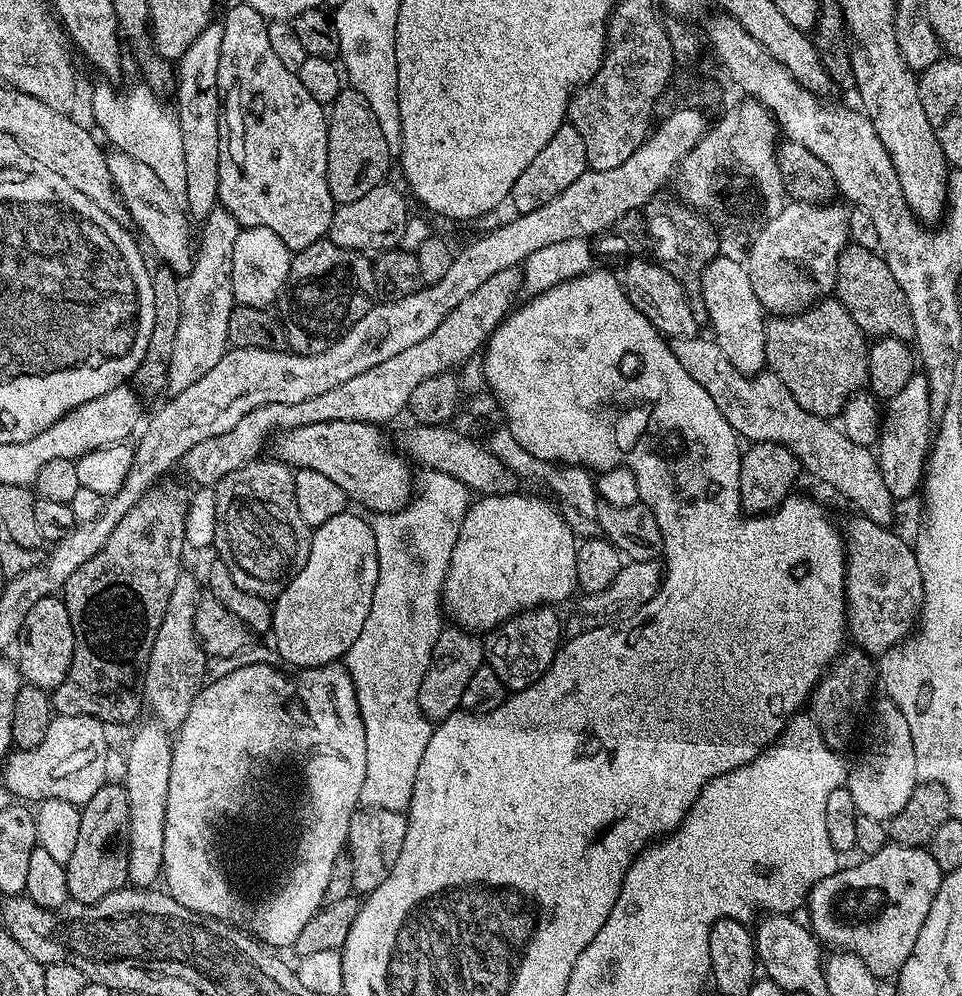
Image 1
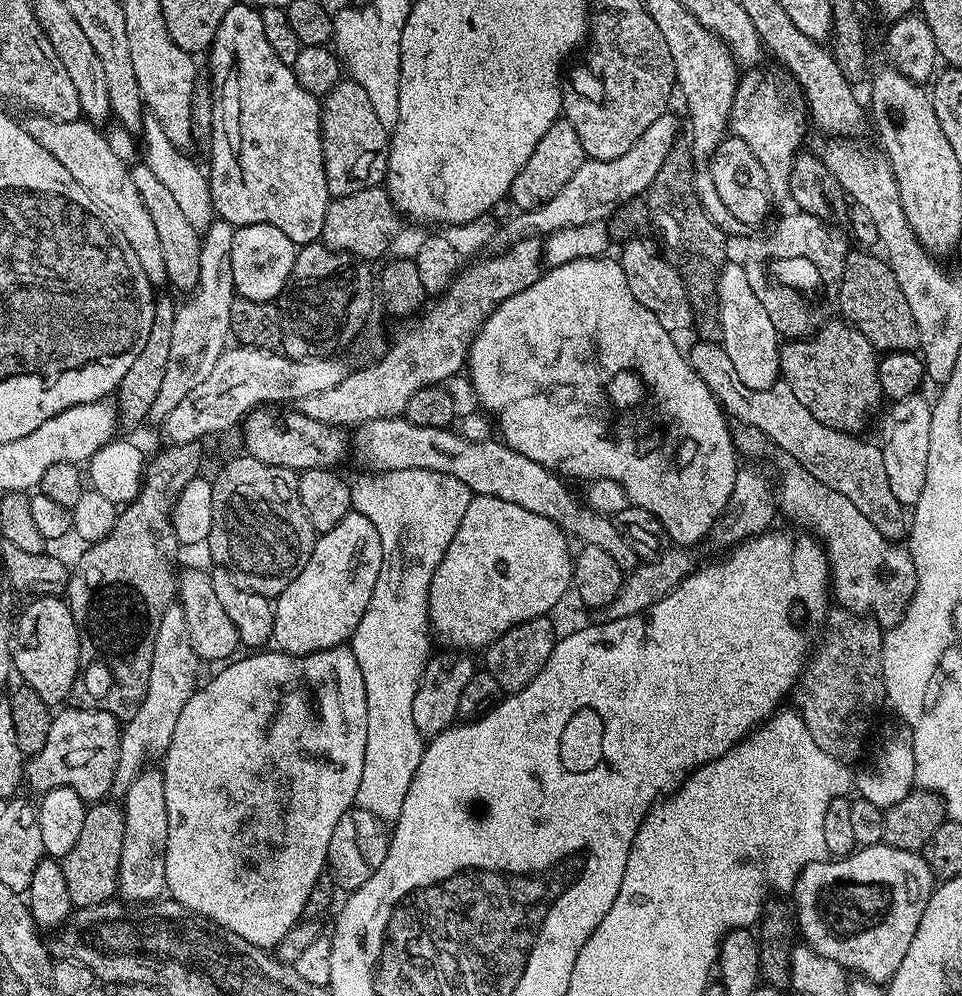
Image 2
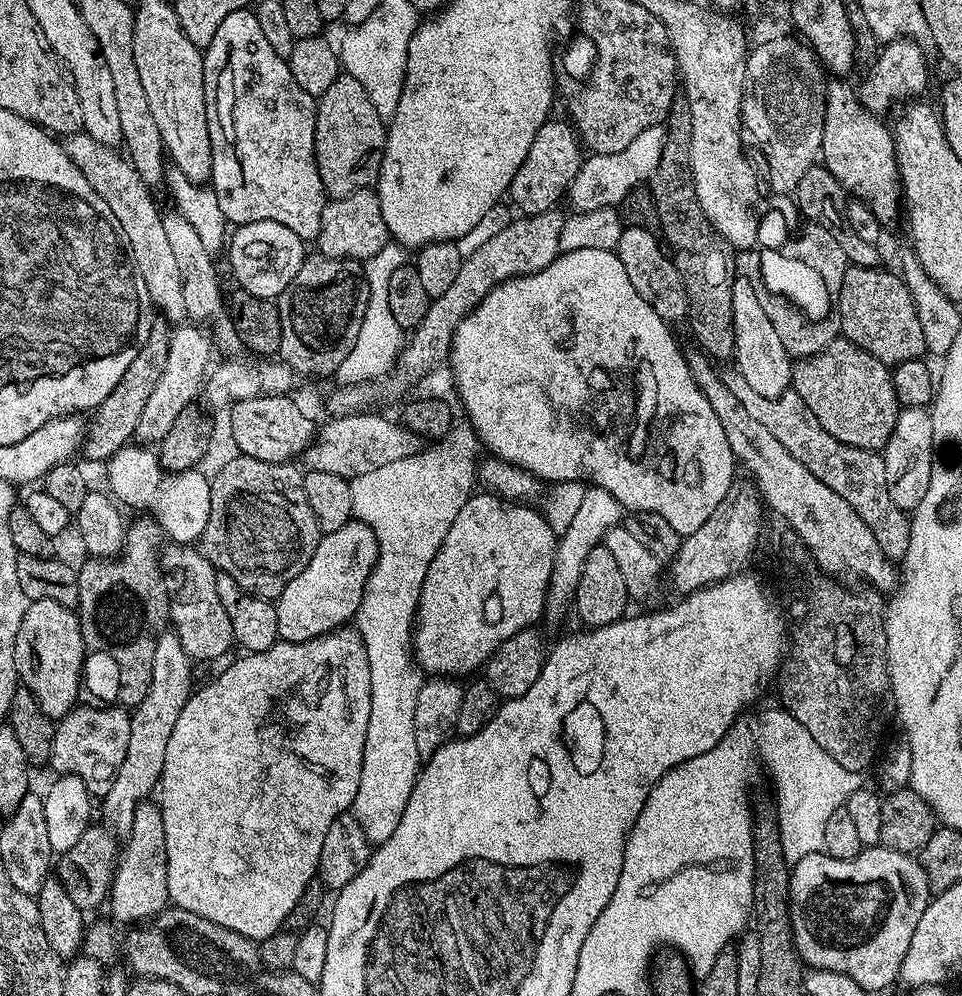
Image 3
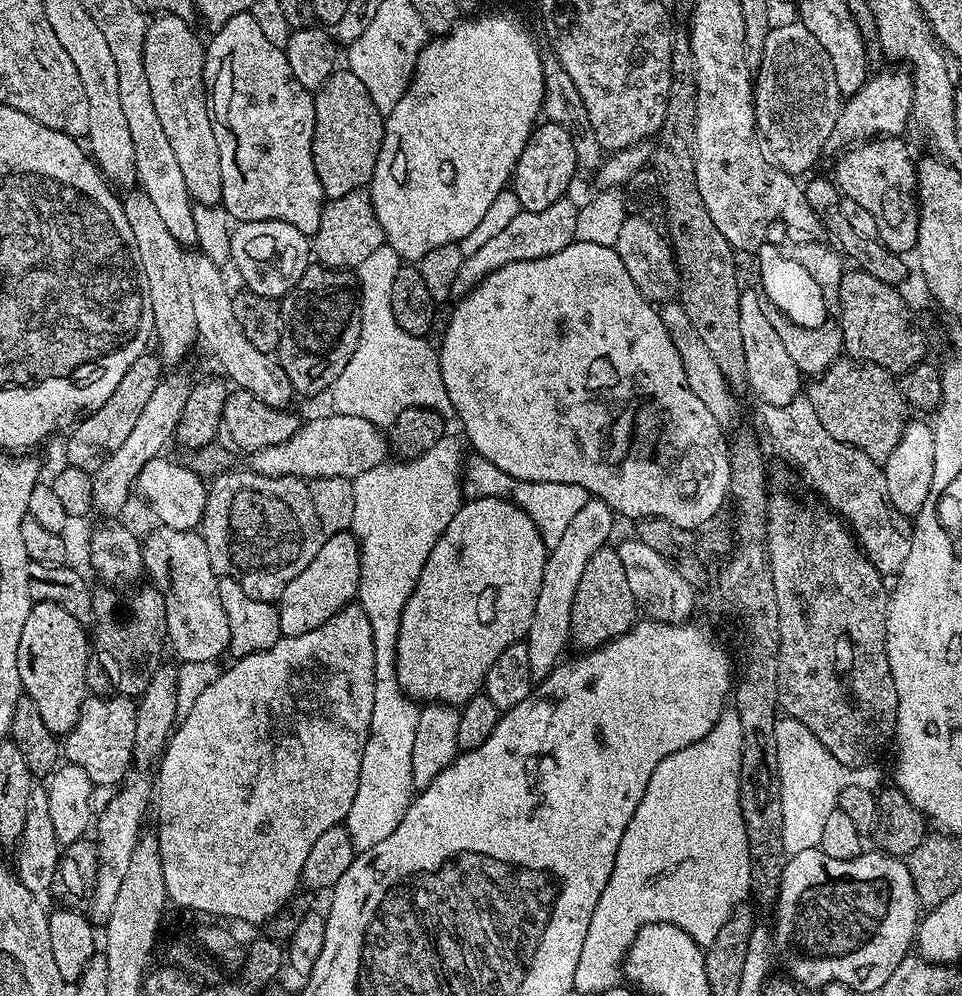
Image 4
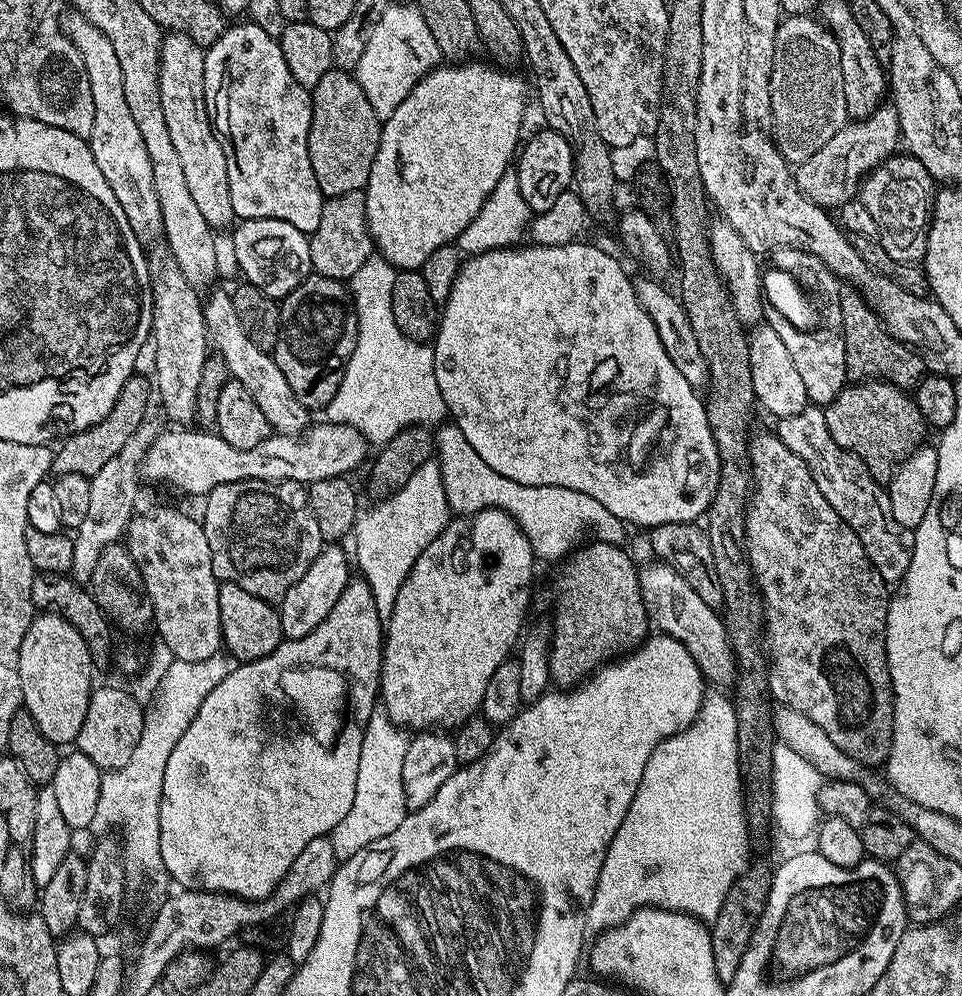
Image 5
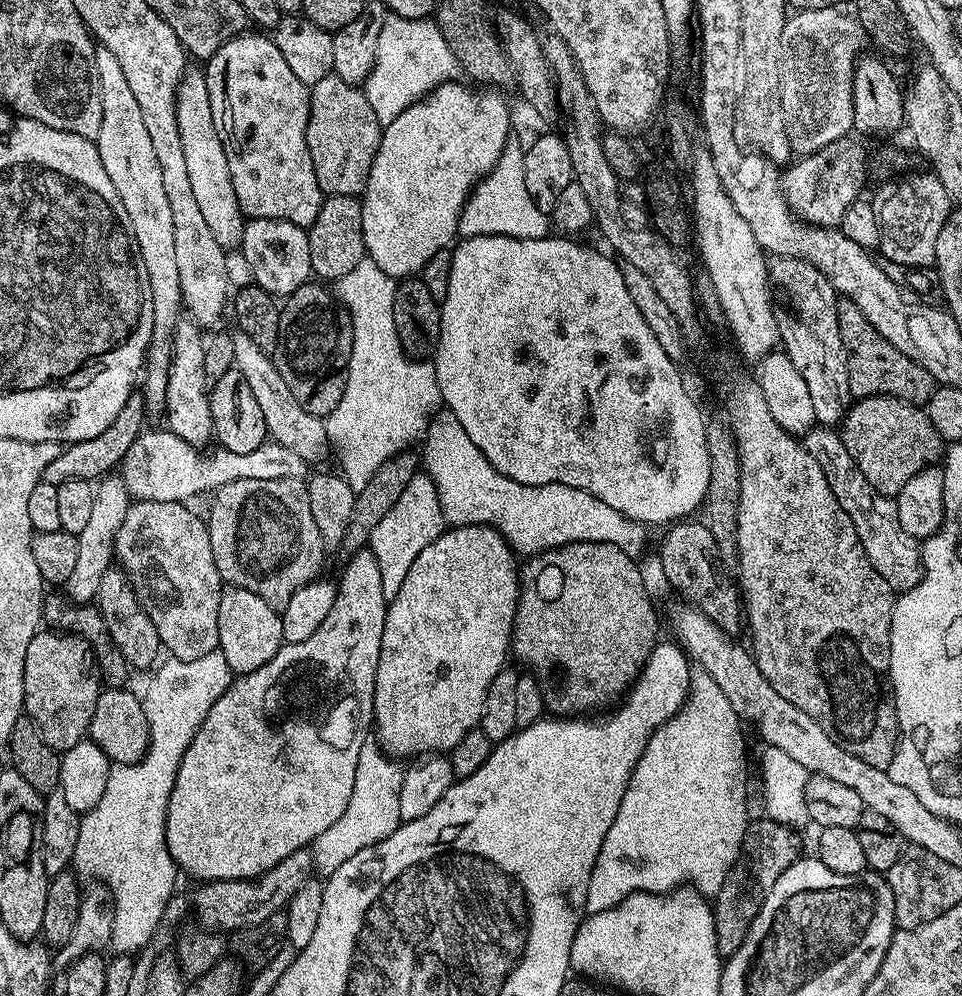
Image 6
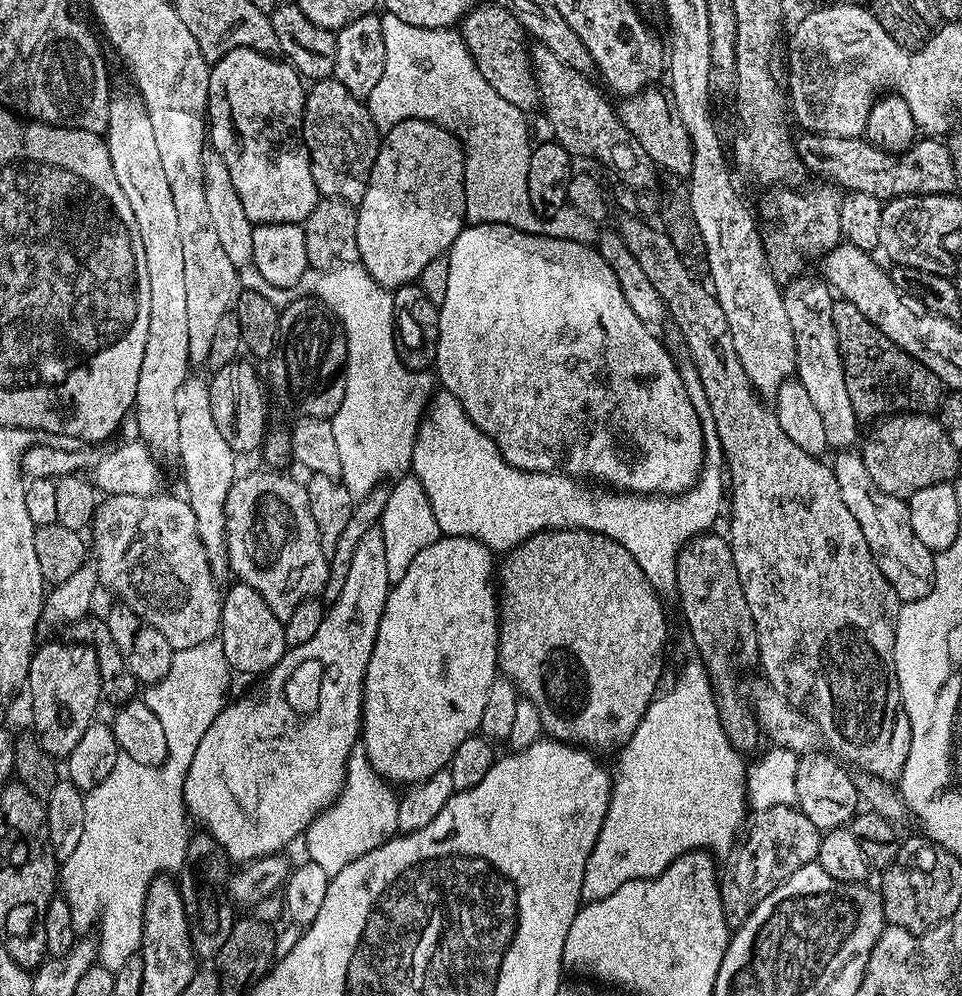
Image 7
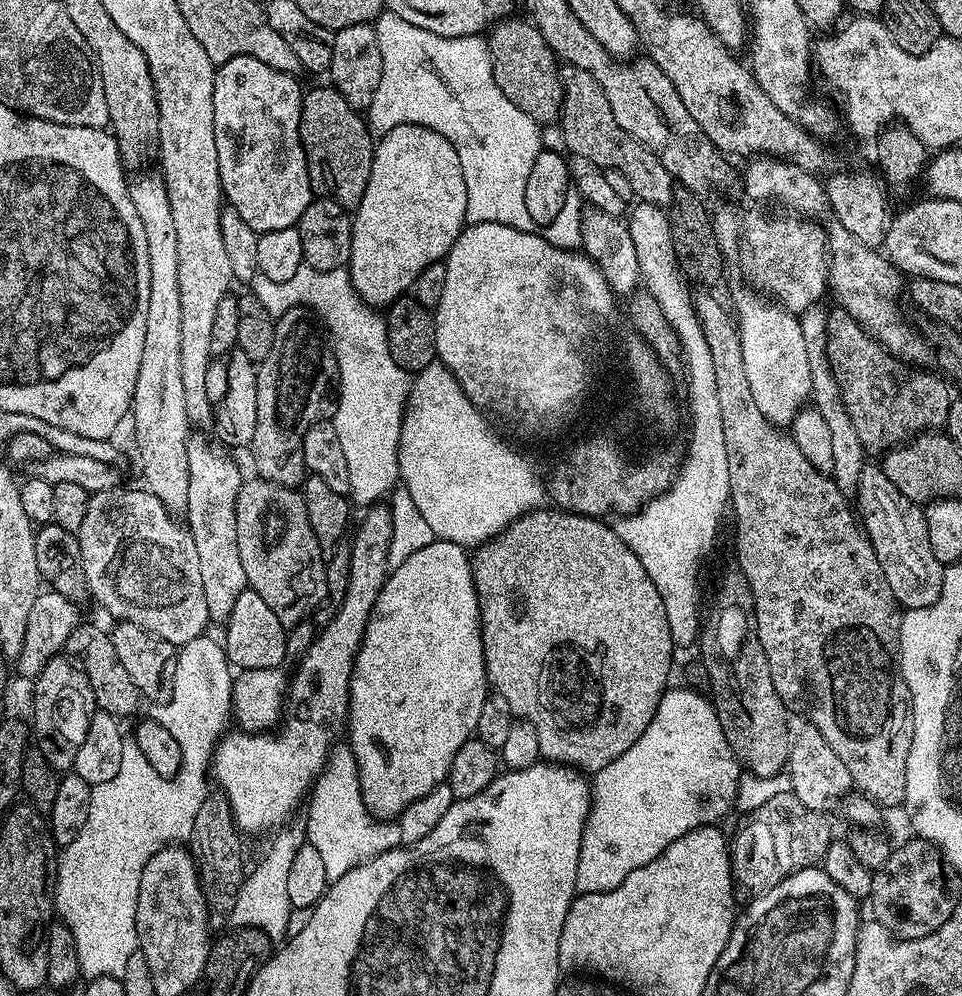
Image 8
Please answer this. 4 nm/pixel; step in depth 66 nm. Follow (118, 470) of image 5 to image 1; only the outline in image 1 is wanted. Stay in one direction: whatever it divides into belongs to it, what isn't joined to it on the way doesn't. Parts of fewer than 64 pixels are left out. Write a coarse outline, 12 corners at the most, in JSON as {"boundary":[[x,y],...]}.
{"boundary":[[210,210],[192,269],[167,391],[194,386],[228,351],[242,231]]}

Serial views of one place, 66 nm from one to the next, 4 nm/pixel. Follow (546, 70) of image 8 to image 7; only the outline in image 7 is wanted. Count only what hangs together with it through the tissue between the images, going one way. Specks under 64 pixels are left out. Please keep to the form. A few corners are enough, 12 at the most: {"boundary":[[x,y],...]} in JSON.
{"boundary":[[477,3],[458,31],[482,78],[525,114],[541,107],[526,33]]}

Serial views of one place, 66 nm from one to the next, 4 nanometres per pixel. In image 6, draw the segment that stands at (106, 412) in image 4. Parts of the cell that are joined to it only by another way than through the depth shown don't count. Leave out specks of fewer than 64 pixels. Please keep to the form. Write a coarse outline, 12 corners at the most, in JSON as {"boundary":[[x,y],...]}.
{"boundary":[[134,394],[102,434],[65,446],[42,479],[96,482],[145,431]]}

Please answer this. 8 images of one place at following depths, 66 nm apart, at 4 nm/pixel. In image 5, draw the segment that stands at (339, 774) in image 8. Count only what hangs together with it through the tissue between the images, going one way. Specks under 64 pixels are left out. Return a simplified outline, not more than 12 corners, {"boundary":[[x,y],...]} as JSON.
{"boundary":[[373,712],[350,814],[330,839],[337,861],[398,830],[409,810],[410,736]]}

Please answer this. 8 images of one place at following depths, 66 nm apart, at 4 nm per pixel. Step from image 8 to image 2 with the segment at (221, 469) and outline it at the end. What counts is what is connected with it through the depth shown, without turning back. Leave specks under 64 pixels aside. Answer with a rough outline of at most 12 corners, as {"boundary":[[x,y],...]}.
{"boundary":[[83,118],[26,127],[134,246],[154,286],[166,258],[129,165]]}

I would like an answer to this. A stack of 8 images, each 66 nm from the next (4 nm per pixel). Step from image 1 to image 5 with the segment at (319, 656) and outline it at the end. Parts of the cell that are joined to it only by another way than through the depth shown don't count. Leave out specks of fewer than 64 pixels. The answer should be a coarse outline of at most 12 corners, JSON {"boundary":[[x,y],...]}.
{"boundary":[[336,542],[278,602],[285,640],[301,640],[334,610],[350,579]]}

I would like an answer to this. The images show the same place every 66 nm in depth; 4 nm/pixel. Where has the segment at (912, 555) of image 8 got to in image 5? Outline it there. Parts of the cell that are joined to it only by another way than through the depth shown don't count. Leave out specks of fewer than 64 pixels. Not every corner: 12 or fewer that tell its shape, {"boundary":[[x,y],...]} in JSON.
{"boundary":[[824,408],[781,419],[826,502],[885,582],[912,554],[888,489],[838,446]]}

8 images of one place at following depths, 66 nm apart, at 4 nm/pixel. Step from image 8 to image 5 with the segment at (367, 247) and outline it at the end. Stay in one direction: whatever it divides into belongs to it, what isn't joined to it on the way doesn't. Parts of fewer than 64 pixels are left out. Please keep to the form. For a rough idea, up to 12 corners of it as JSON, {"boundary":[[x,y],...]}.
{"boundary":[[445,63],[383,121],[366,218],[398,270],[509,171],[522,77]]}

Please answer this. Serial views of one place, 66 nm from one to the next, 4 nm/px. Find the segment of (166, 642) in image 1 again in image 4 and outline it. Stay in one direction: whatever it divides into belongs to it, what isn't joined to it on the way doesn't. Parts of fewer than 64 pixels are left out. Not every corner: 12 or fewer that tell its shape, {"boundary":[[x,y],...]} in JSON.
{"boundary":[[176,668],[139,697],[133,769],[97,813],[89,901],[105,925],[151,807],[146,771],[177,723]]}

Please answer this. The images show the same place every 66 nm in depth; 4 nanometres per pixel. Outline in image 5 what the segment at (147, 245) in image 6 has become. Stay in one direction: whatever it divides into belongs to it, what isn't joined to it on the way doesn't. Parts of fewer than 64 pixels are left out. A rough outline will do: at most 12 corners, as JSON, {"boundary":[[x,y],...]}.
{"boundary":[[81,12],[62,24],[94,98],[86,138],[134,234],[164,227],[114,45]]}

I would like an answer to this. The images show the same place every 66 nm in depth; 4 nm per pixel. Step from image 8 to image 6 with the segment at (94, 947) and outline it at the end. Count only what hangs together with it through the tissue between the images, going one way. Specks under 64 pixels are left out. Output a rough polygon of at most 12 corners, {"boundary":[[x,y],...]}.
{"boundary":[[219,650],[168,658],[142,691],[148,753],[109,771],[71,862],[104,884],[120,954],[172,896],[167,806],[234,679]]}

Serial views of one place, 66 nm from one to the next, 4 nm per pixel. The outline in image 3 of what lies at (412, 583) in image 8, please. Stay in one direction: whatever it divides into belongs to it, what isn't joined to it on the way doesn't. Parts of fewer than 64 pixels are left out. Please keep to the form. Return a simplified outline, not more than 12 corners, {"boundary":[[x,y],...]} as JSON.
{"boundary":[[469,496],[422,582],[412,651],[483,669],[539,625],[557,533]]}

